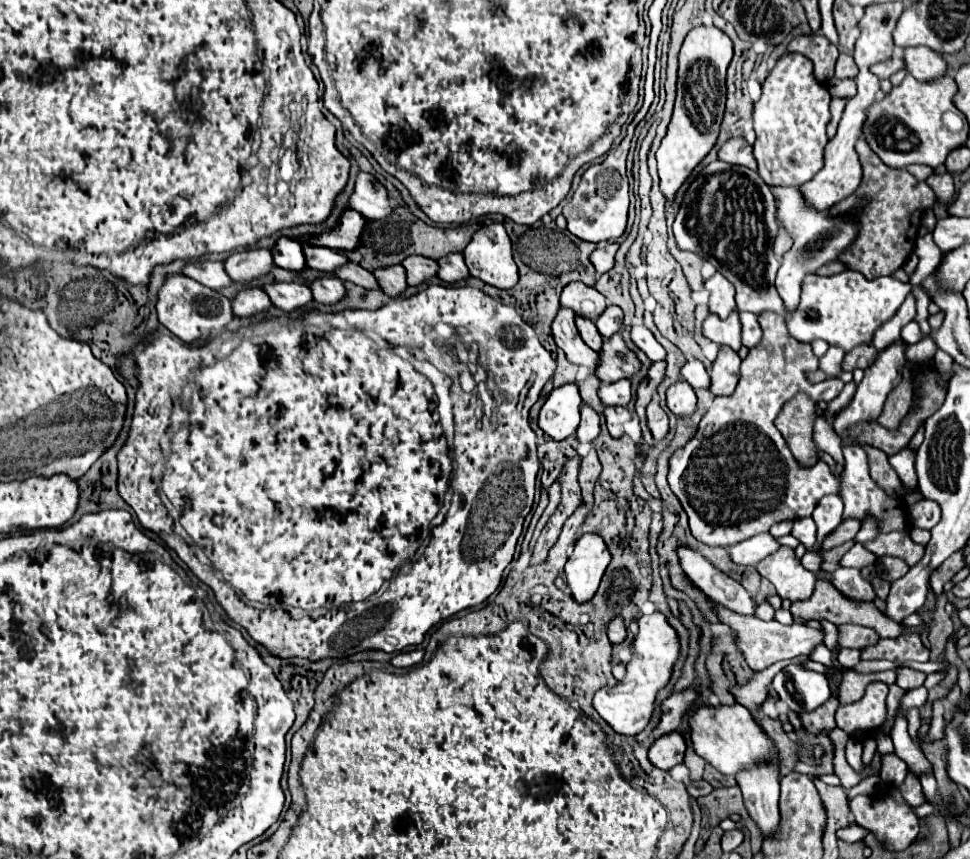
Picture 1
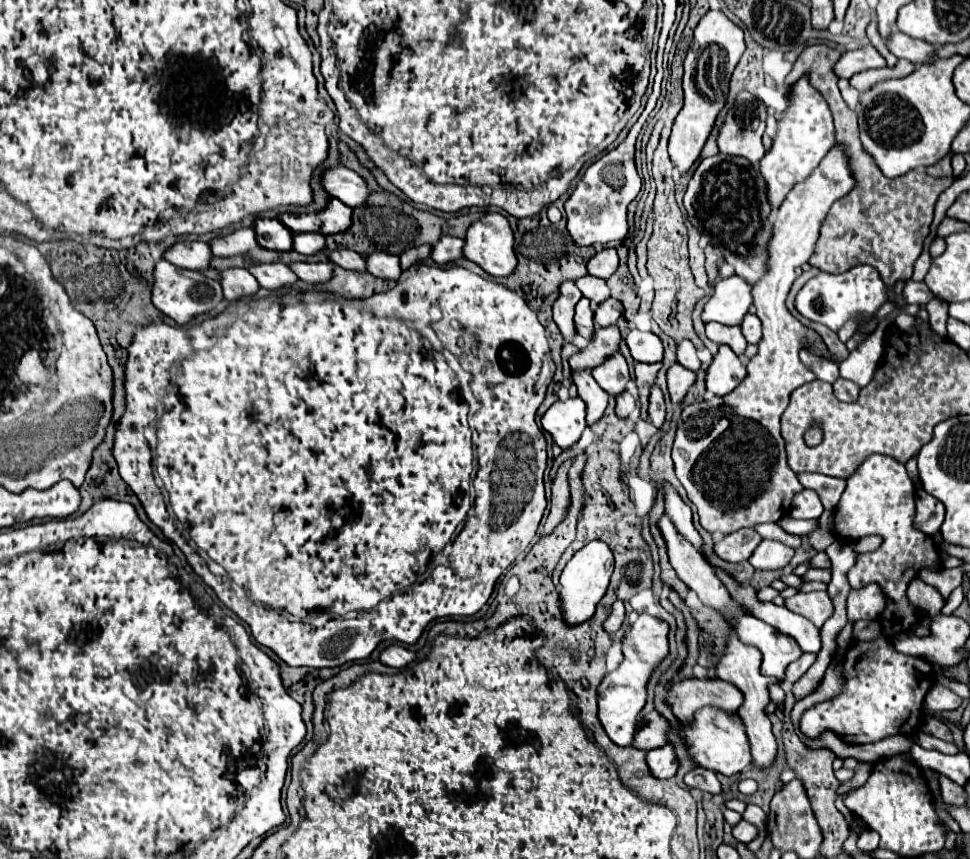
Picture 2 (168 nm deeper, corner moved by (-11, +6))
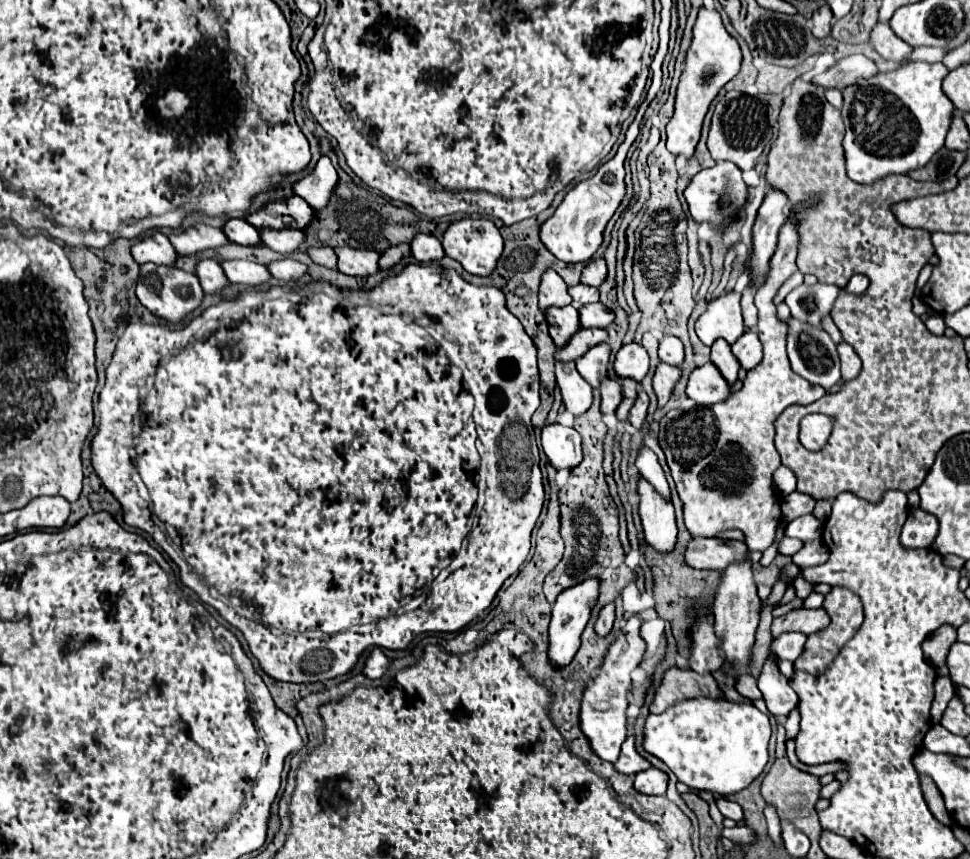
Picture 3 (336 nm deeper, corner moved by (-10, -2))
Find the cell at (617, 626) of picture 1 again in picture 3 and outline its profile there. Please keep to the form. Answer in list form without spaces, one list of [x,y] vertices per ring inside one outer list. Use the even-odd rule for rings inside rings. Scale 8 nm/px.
[[[606,604],[606,606],[600,610],[598,622],[596,622],[596,634],[598,634],[598,636],[608,636],[610,630],[612,630],[612,626],[614,626],[614,620],[616,620],[614,604]]]

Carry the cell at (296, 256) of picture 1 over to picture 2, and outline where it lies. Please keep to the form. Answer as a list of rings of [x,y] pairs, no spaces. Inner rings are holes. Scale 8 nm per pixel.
[[[257,218],[253,224],[257,244],[269,250],[291,250],[291,232],[279,224],[279,220]]]

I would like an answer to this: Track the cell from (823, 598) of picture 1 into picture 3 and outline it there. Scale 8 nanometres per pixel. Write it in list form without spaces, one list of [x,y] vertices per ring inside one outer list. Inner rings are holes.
[[[798,608],[798,610],[790,610],[784,616],[774,618],[772,622],[772,636],[778,636],[780,632],[788,632],[788,630],[796,630],[796,632],[804,632],[806,636],[810,636],[812,632],[824,630],[828,626],[828,616],[824,612],[824,608]]]

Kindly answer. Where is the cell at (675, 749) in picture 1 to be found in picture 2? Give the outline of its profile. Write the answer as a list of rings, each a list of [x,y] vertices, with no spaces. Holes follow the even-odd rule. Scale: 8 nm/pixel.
[[[665,744],[663,748],[657,748],[657,750],[649,750],[645,760],[647,760],[651,776],[655,776],[659,780],[673,778],[677,772],[677,760],[675,760],[673,748],[669,744]]]

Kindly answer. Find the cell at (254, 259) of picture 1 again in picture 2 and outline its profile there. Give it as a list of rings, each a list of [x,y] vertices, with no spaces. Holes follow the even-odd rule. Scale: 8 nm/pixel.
[[[237,228],[227,236],[213,238],[207,244],[215,256],[237,256],[249,252],[251,248],[257,248],[255,232],[251,228]]]

